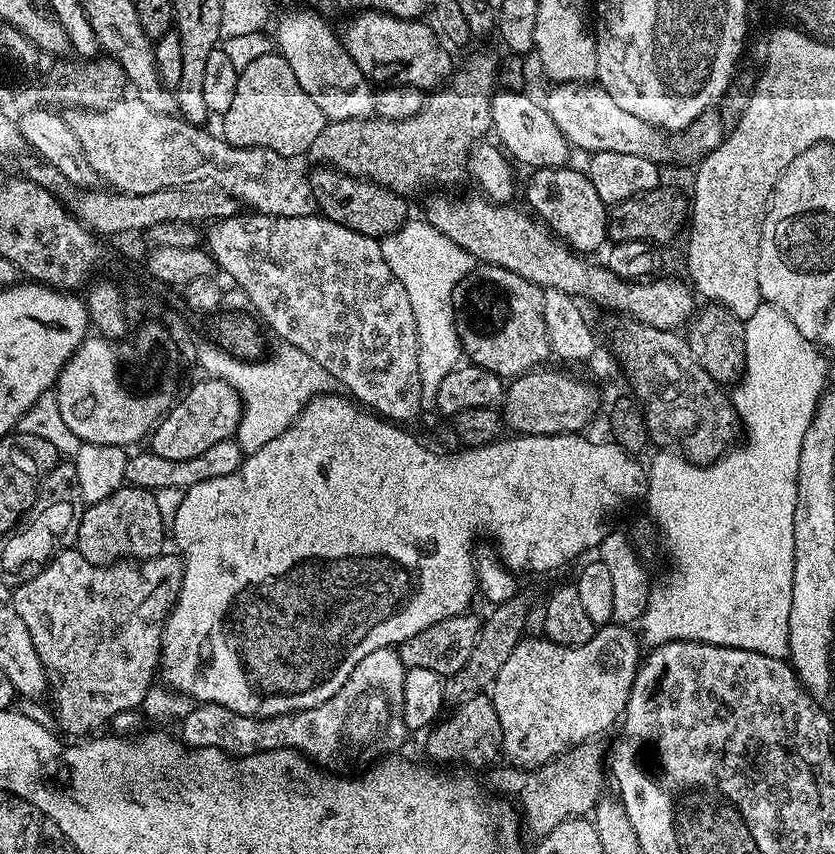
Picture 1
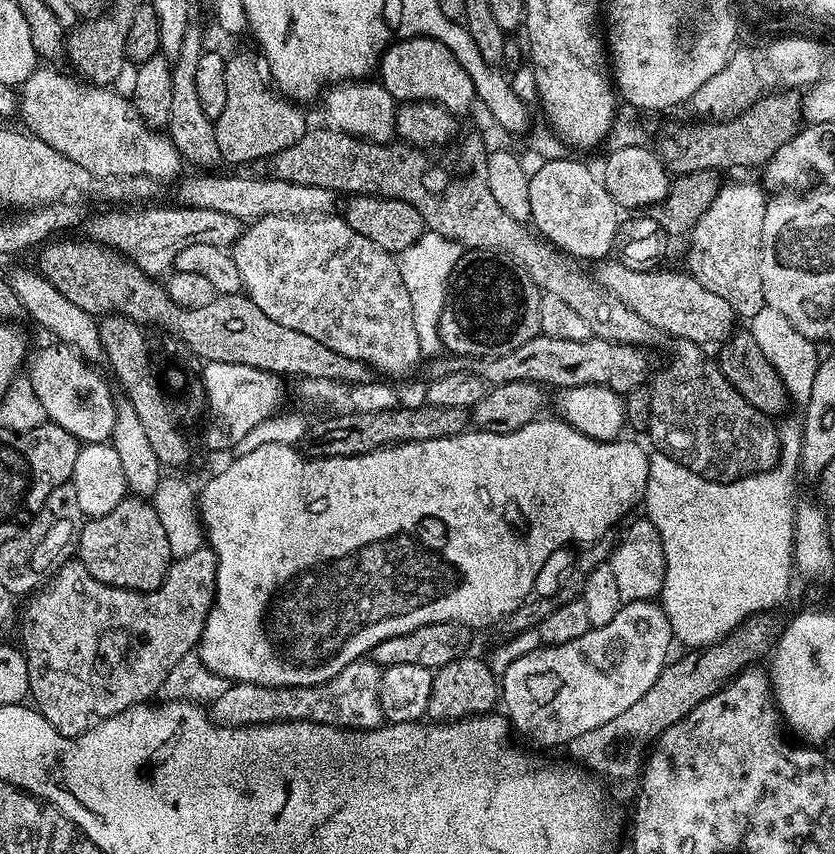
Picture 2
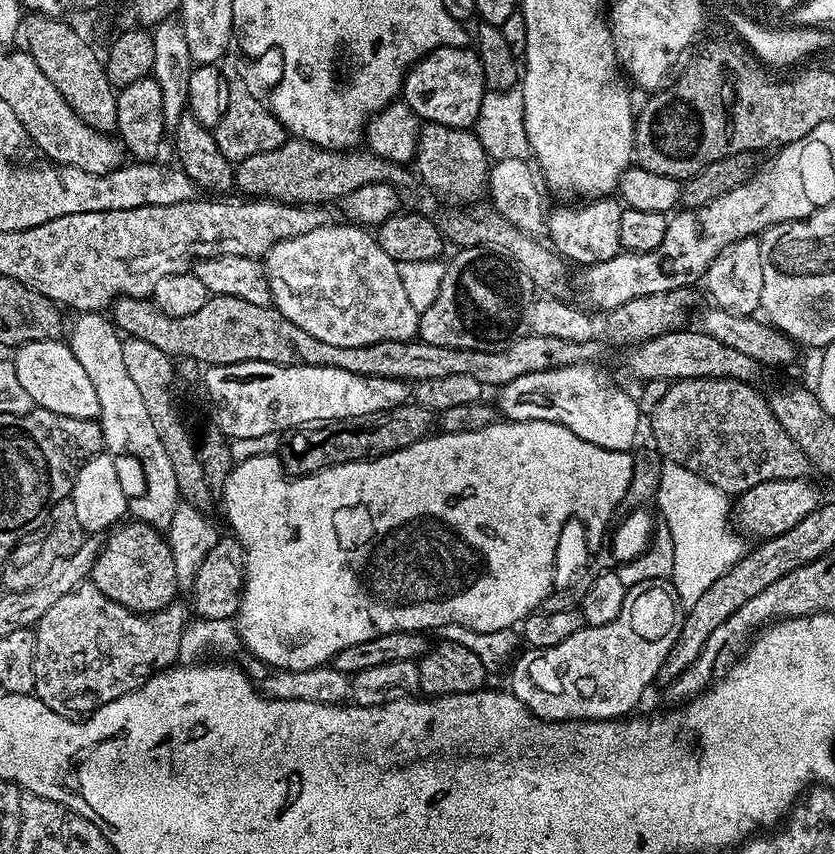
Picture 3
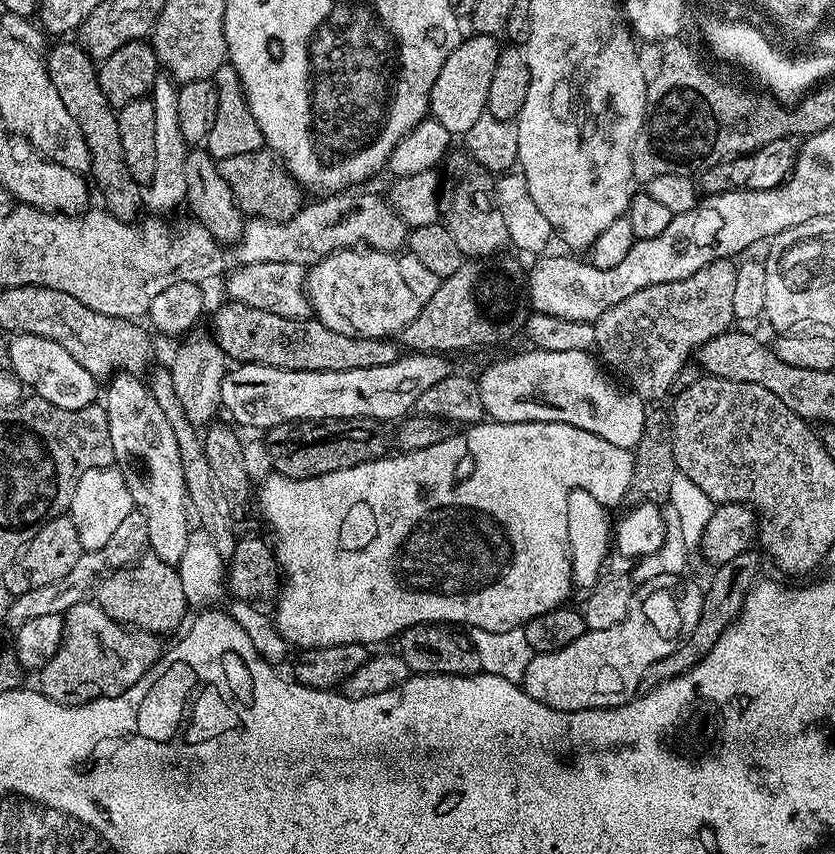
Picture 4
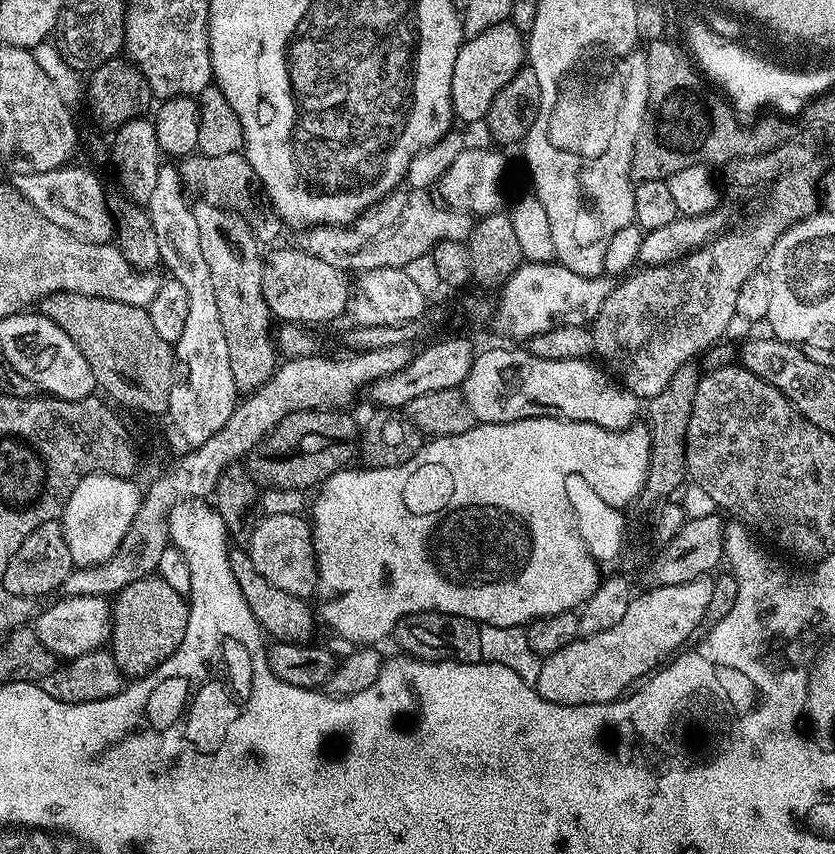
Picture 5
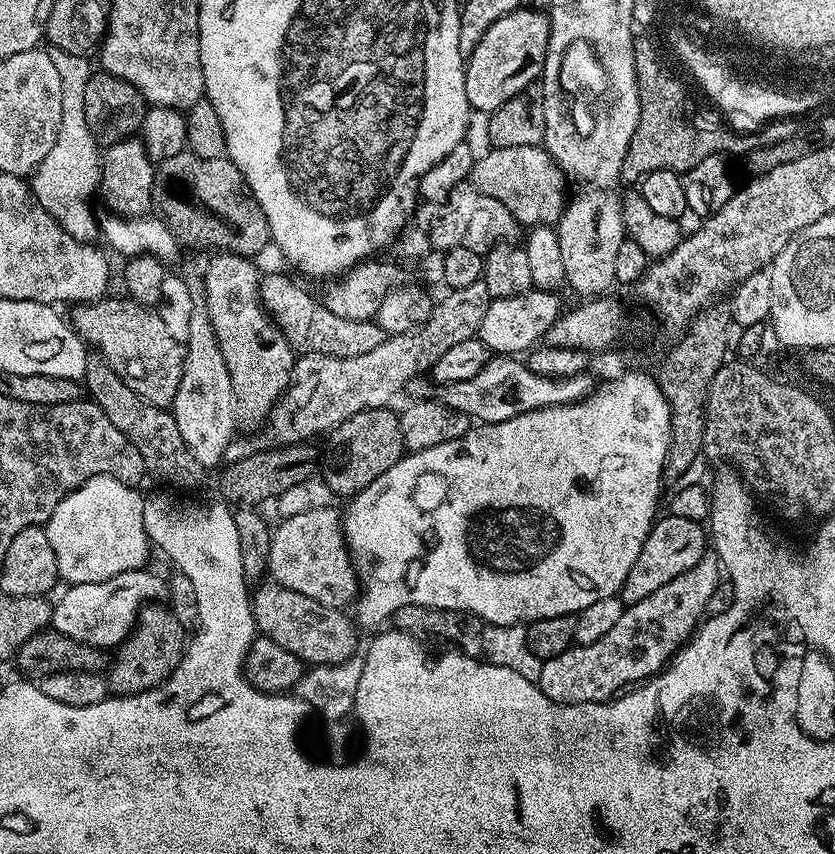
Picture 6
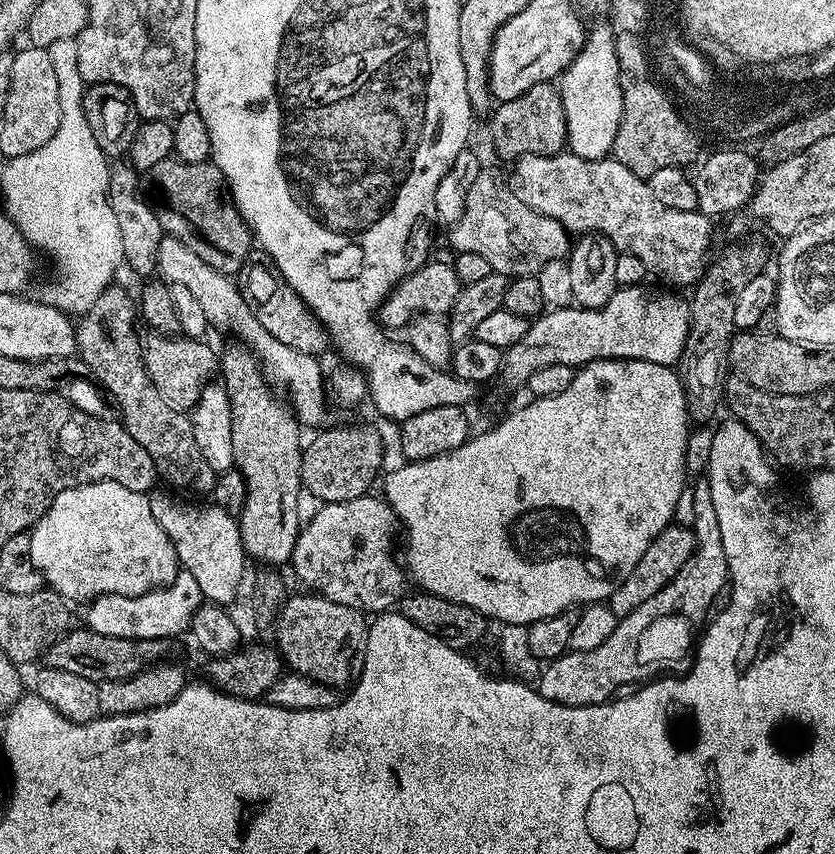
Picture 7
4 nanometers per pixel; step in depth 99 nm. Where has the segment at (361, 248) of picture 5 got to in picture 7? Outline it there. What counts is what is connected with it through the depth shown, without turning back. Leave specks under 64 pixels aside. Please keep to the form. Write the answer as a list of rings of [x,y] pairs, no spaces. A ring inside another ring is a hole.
[[[481,170],[478,178],[470,186],[470,194],[466,194],[466,210],[456,224],[451,225],[448,240],[456,252],[482,254],[486,262],[490,262],[493,272],[509,278],[517,276],[535,276],[551,260],[562,260],[570,251],[570,232],[559,220],[546,218],[534,210],[527,208],[520,199],[512,193],[511,187],[496,172]]]

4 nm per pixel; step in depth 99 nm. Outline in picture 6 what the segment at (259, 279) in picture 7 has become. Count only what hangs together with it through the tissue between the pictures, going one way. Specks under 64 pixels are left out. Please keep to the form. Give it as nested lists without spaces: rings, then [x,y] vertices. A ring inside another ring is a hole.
[[[280,272],[261,275],[260,303],[280,327],[286,342],[296,354],[313,352],[330,358],[358,358],[358,354],[366,354],[382,346],[386,335],[375,319],[352,321],[350,318],[342,318],[342,314],[334,314],[334,310],[324,305],[323,299],[316,297],[315,300],[306,289]]]

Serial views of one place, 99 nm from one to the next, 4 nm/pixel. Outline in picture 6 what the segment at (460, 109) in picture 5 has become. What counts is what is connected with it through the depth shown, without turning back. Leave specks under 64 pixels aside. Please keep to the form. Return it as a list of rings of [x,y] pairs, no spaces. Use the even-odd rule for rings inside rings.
[[[519,7],[516,11],[506,14],[506,18],[498,18],[486,34],[482,34],[482,42],[474,46],[474,50],[466,57],[464,77],[466,78],[466,98],[469,109],[473,113],[497,112],[510,98],[527,93],[532,83],[541,79],[544,70],[544,59],[548,56],[548,35],[552,32],[552,24],[543,11]]]

